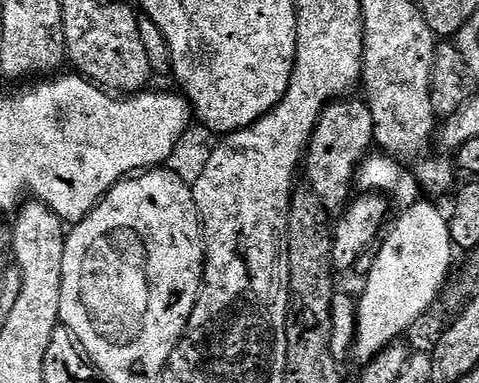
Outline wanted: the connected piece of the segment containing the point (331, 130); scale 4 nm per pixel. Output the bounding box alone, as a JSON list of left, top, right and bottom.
[305,98,375,214]

